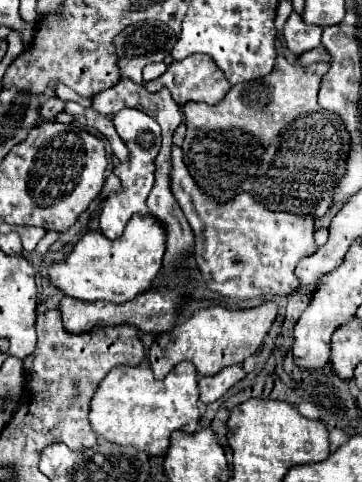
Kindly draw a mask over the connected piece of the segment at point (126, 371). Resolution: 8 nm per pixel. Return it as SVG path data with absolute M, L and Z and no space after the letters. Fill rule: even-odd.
M190 362L174 366L164 380L156 380L146 366L116 366L100 382L90 406L90 424L98 438L144 450L150 456L164 456L170 446L170 434L196 424L198 418L196 368Z

